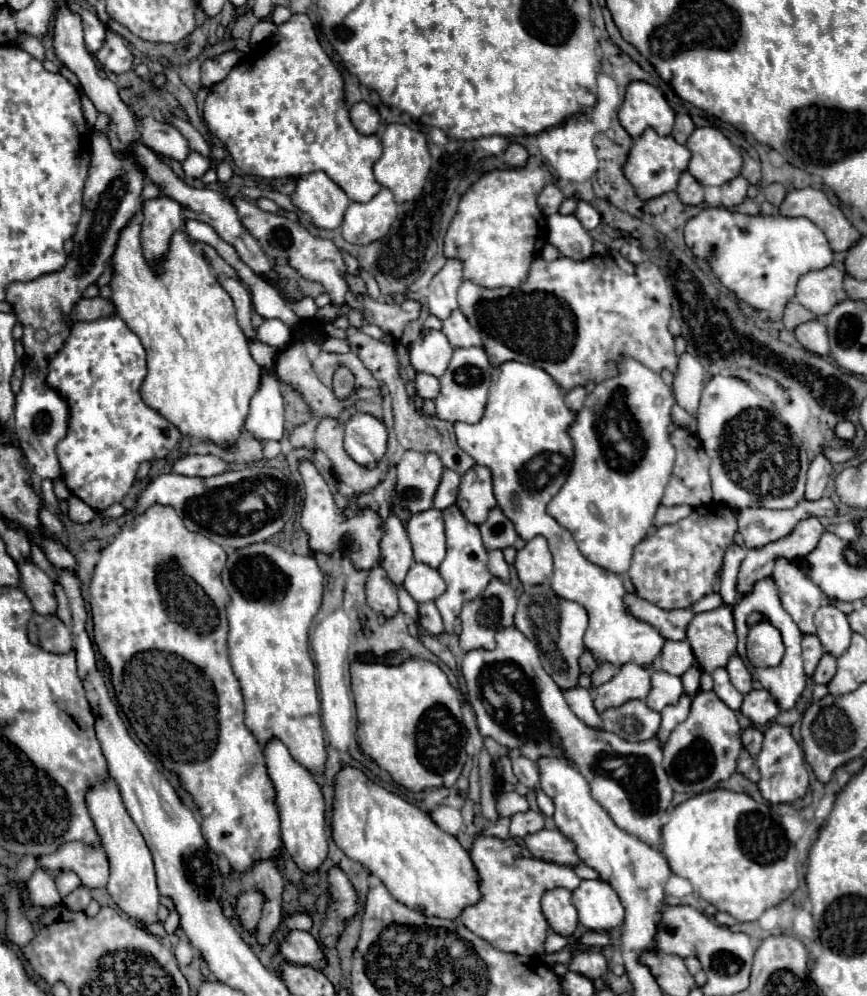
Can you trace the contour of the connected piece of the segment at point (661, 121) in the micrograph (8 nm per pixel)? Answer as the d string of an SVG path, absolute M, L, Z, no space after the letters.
M647 82L627 84L625 100L619 108L619 122L631 138L639 138L645 128L653 128L657 134L671 134L675 112L667 104L664 94Z

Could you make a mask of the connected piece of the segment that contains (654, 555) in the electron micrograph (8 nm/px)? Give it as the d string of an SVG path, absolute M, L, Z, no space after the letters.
M705 504L675 524L659 526L653 536L635 546L629 576L635 592L663 610L681 610L713 592L713 580L723 554L737 532L737 516L725 504Z

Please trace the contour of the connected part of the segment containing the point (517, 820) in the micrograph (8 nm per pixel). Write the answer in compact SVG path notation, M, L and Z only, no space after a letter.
M527 810L527 812L517 812L513 814L509 824L509 834L513 838L523 838L527 834L539 832L543 828L543 814L535 812L535 810Z

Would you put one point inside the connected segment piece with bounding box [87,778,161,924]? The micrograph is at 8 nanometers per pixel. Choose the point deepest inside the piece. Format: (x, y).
(132, 885)

